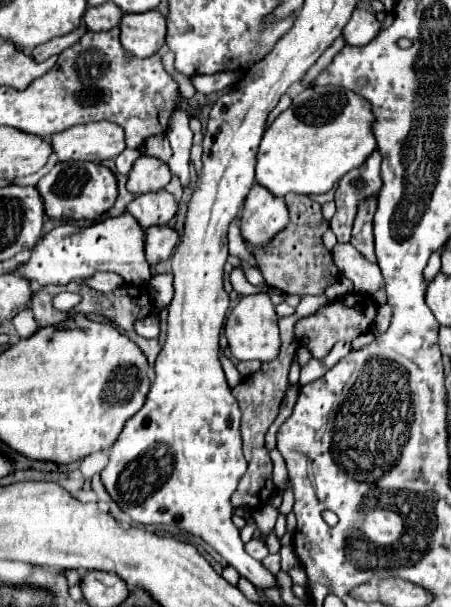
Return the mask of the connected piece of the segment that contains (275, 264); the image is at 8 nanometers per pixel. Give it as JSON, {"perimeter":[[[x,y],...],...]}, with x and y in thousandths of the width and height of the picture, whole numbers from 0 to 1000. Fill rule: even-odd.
{"perimeter":[[[636,320],[632,323],[632,333],[636,333],[636,343],[641,343],[641,369],[596,399],[588,402],[583,409],[579,405],[557,405],[548,402],[557,412],[561,412],[561,422],[570,428],[570,438],[588,458],[588,468],[601,471],[601,474],[614,474],[623,478],[627,484],[659,484],[659,488],[681,488],[681,484],[694,484],[694,488],[707,488],[721,481],[725,471],[743,468],[747,458],[752,458],[752,445],[747,438],[738,435],[738,422],[734,415],[716,405],[712,399],[712,389],[716,382],[729,379],[729,366],[716,359],[712,353],[712,339],[690,329],[685,323],[659,323],[659,320]]]}

